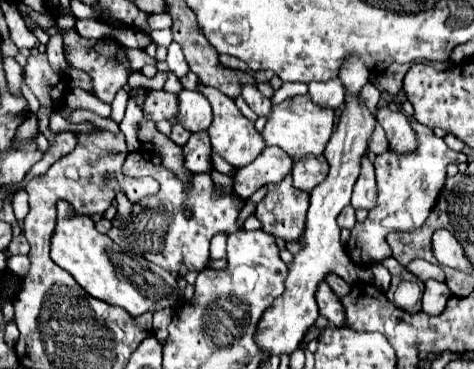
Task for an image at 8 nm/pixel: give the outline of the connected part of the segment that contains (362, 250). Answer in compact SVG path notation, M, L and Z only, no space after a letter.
M410 116L412 130L416 132L418 148L408 154L386 152L380 154L374 162L376 166L376 184L378 184L378 204L368 212L368 218L362 224L356 224L350 232L350 240L346 252L356 264L378 262L390 256L390 248L386 244L386 236L396 231L414 231L420 228L430 212L436 206L436 198L440 188L446 182L446 166L458 164L458 152L450 150L444 138L438 138L430 128L420 124L414 116Z

